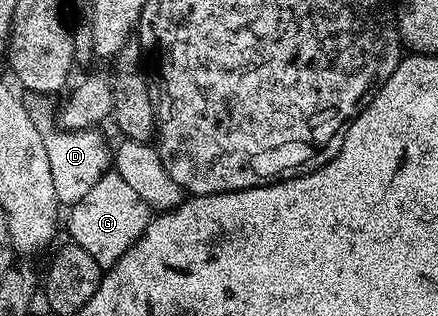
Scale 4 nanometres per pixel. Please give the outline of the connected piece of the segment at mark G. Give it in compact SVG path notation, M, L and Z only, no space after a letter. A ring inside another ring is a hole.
M115 170L104 172L84 198L69 209L69 236L74 244L83 246L91 258L102 266L111 266L143 234L151 219L151 210Z

